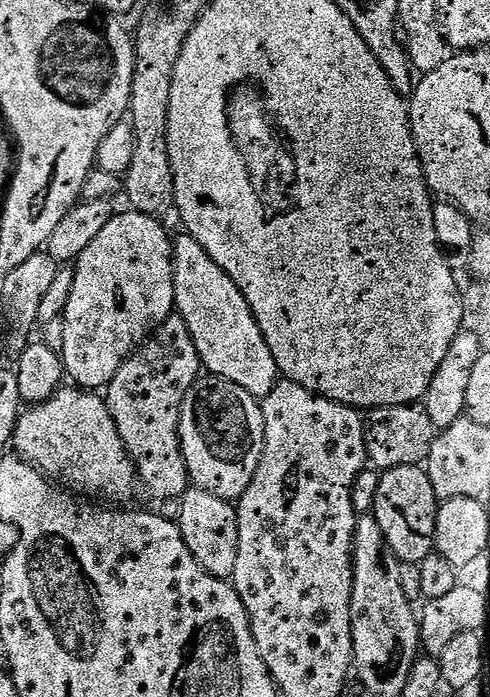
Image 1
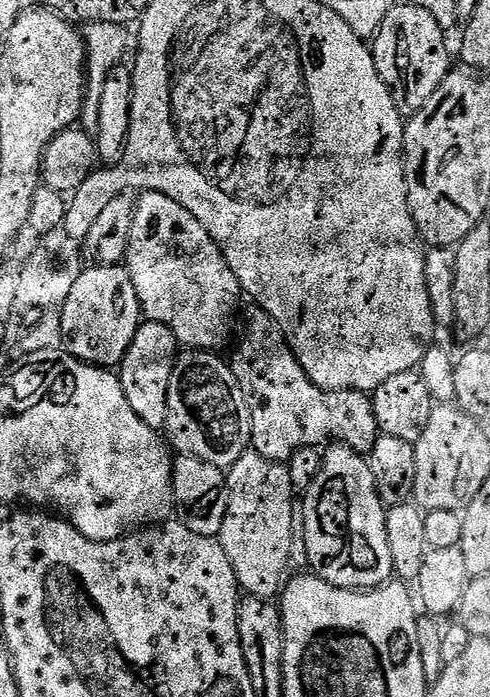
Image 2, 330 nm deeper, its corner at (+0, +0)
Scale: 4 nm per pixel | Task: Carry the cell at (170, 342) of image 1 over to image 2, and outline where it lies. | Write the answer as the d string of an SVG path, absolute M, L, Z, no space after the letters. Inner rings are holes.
M145 319L140 329L134 334L134 342L130 350L126 350L124 361L118 366L118 375L122 382L122 394L126 394L126 402L146 426L160 430L166 422L168 409L168 391L170 378L176 365L178 341L174 333L158 322Z

